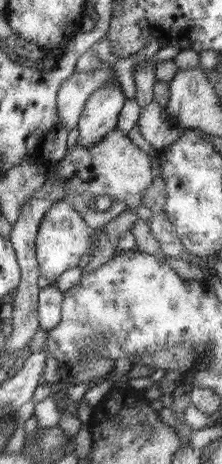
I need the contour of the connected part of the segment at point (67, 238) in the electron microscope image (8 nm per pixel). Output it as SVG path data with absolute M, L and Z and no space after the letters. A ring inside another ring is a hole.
M62 200L51 206L42 225L38 228L37 261L42 277L50 281L56 280L67 269L77 267L85 249L89 249L91 235L93 229L85 225L81 215L67 201Z

